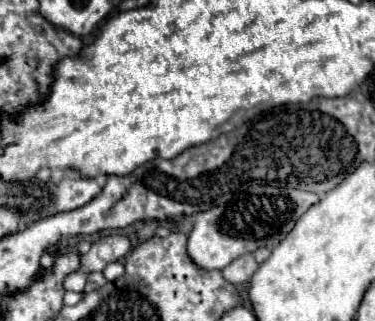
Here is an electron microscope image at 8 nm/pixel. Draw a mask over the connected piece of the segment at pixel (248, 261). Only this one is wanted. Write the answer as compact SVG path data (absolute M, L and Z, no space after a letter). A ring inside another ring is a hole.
M247 253L247 255L241 255L239 259L235 259L233 263L229 263L221 273L223 273L223 277L225 277L229 283L241 285L241 283L249 281L255 271L257 271L255 257L253 257L251 253Z

